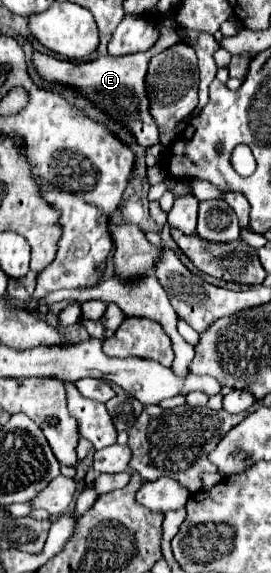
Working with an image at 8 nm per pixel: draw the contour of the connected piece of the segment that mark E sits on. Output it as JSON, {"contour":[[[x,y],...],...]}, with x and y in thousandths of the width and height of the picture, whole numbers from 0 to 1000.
{"contour":[[[635,31],[605,37],[579,37],[576,49],[590,54],[590,65],[576,79],[539,89],[539,92],[494,92],[494,96],[458,96],[458,99],[369,99],[332,110],[266,110],[236,103],[207,103],[192,96],[162,96],[125,89],[118,92],[118,117],[125,124],[155,134],[162,145],[214,145],[229,152],[258,152],[280,162],[303,162],[317,173],[332,173],[354,187],[376,190],[413,211],[435,211],[465,218],[465,225],[487,232],[509,253],[524,257],[561,257],[590,253],[598,232],[554,201],[554,176],[539,166],[539,124],[554,113],[554,103],[583,96],[583,89],[605,89],[613,82],[635,82],[642,75],[664,75],[672,68],[657,65],[653,40]]]}

